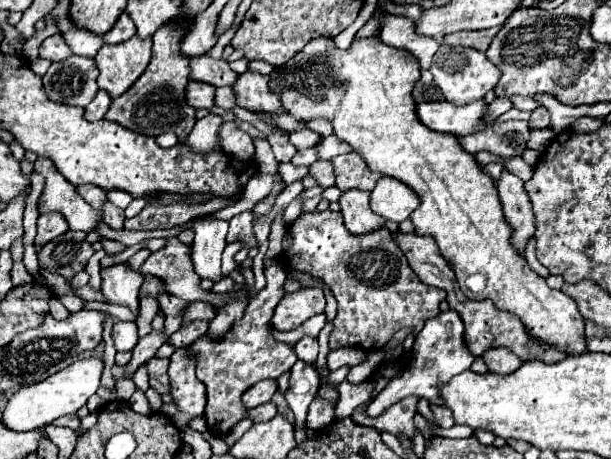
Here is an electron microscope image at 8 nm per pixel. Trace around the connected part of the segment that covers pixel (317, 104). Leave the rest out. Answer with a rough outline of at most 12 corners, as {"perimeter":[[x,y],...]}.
{"perimeter":[[314,39],[270,75],[294,119],[328,117],[468,299],[584,353],[576,303],[510,245],[494,181],[418,123],[406,49]]}

